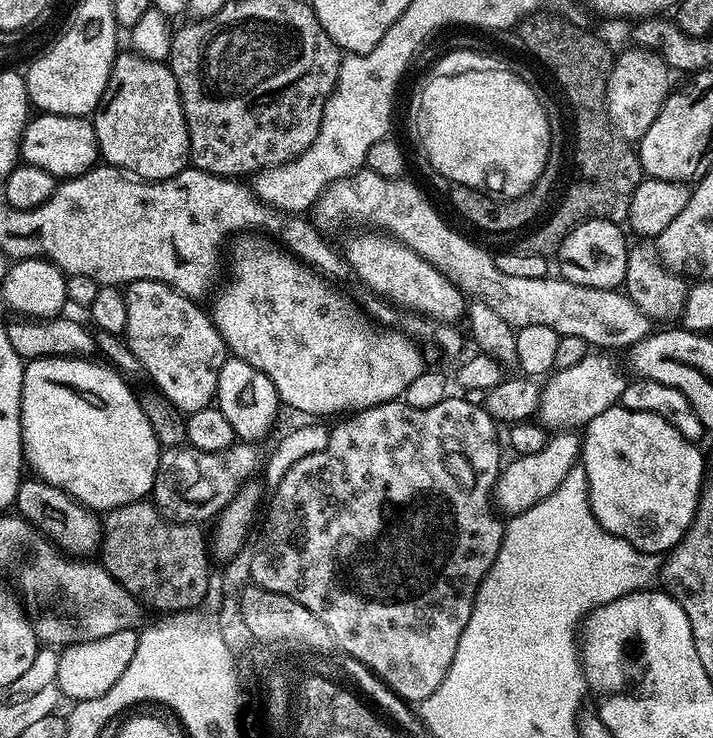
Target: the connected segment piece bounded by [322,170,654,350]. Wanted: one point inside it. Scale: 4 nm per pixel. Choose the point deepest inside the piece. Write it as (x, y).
(607, 317)

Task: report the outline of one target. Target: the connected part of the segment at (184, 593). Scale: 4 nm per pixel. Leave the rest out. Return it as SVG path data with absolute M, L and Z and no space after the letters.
M151 499L135 500L103 513L98 560L145 609L153 608L159 614L190 611L203 602L207 582L214 573L214 568L208 565L208 540L200 528L203 527L196 522L169 520Z

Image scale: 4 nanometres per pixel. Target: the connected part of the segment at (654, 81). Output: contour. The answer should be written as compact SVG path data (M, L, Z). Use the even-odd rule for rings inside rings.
M635 46L629 47L629 52L624 52L612 60L610 74L608 75L608 89L606 98L608 99L609 120L616 128L616 133L622 138L631 142L638 142L650 130L654 118L658 118L658 110L662 110L664 100L669 92L673 91L672 84L673 73L665 60L661 60L654 52L646 52Z

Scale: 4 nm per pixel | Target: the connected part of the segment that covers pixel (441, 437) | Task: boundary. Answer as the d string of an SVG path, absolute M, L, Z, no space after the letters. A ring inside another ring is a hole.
M460 394L449 395L447 400L438 402L438 406L426 406L426 410L418 410L402 398L388 400L384 404L365 408L348 419L345 424L329 431L328 441L322 450L296 462L275 485L276 493L269 504L267 501L259 525L260 537L256 540L252 561L248 564L251 583L274 594L286 594L286 598L294 598L294 602L306 606L310 614L318 614L326 630L330 630L335 647L341 648L340 652L345 657L352 657L364 664L403 701L408 698L430 698L430 694L442 686L442 678L446 678L446 670L450 670L450 662L454 662L458 638L462 638L462 630L466 630L466 622L470 622L470 610L476 601L476 587L486 578L502 546L506 524L503 519L500 521L501 513L494 503L496 482L502 471L502 436L496 433L497 421L492 419L487 407L466 402Z

